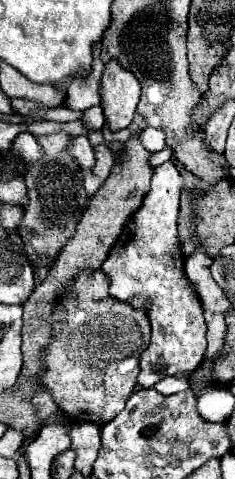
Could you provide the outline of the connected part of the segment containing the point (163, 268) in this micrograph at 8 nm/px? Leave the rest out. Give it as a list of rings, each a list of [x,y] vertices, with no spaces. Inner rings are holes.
[[[171,162],[157,166],[151,190],[143,200],[143,208],[139,208],[123,228],[123,234],[111,248],[109,258],[103,262],[103,272],[111,276],[111,296],[149,310],[151,344],[141,354],[141,372],[137,376],[139,388],[153,388],[167,376],[193,372],[207,352],[207,324],[203,308],[183,274],[185,256],[181,254],[177,240],[181,188],[183,180]]]

